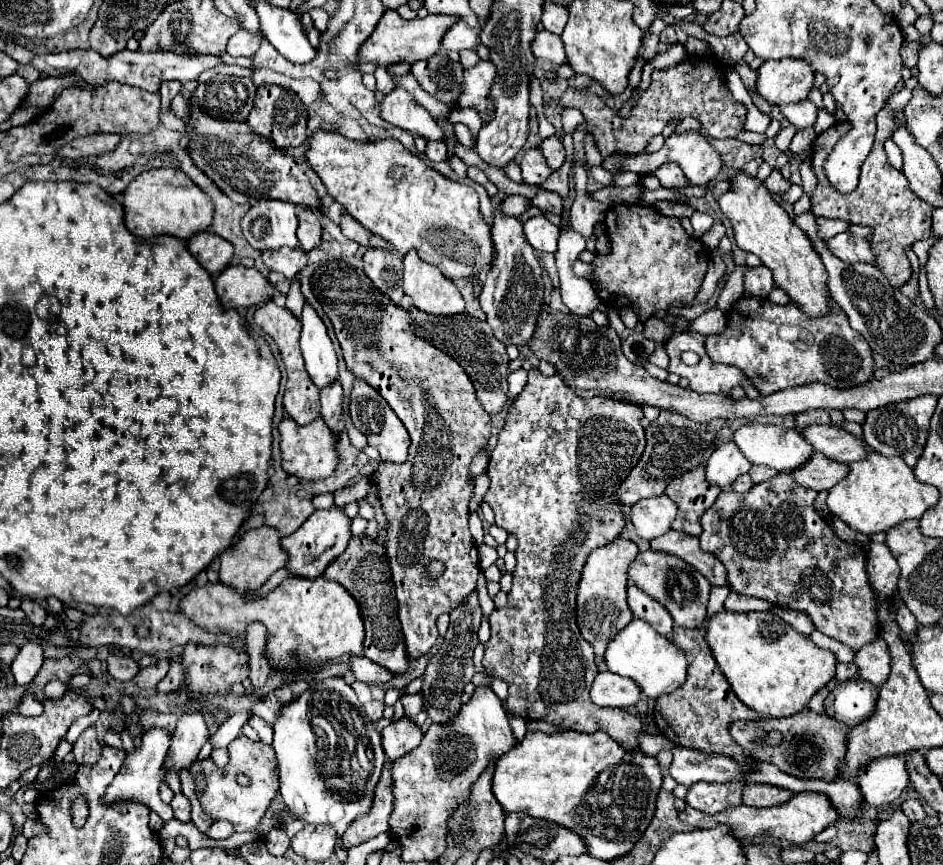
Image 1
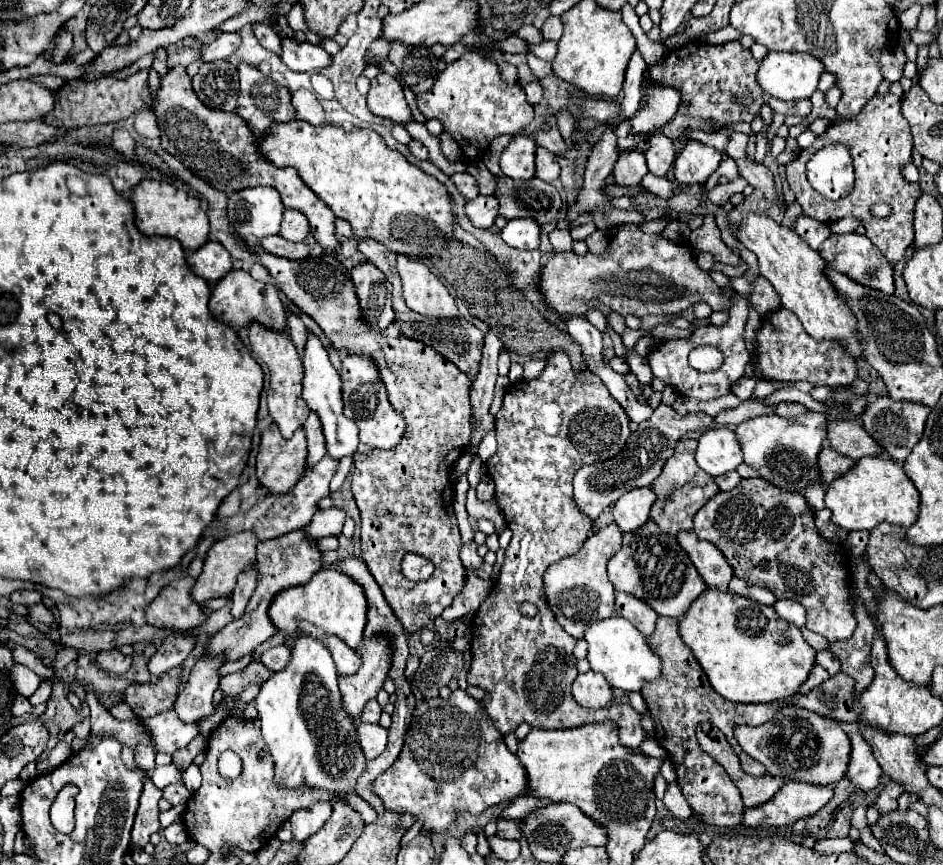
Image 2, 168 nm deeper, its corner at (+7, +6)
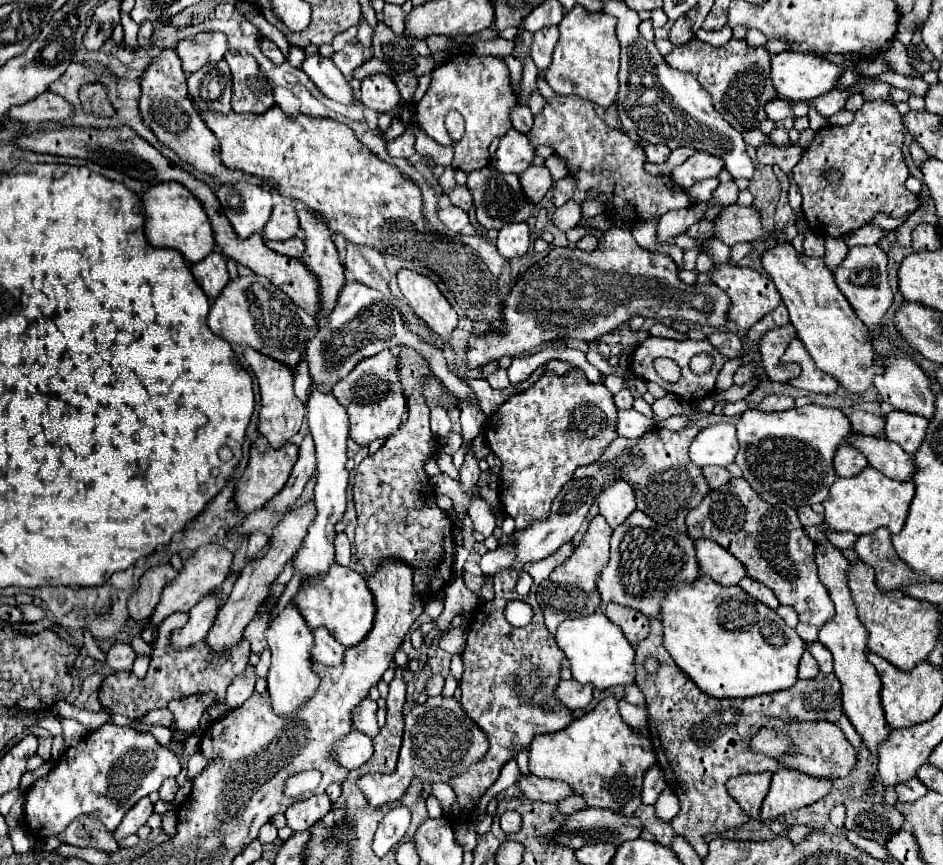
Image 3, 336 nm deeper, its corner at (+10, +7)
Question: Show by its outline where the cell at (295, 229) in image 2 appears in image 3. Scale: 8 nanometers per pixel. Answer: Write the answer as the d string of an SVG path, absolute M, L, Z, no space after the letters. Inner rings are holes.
M273 194L273 212L269 222L263 228L267 240L287 240L293 238L299 230L299 218L291 200L281 200Z

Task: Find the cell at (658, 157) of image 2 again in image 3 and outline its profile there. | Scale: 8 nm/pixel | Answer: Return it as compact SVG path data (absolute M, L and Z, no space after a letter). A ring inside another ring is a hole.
M643 144L643 152L653 164L663 164L671 154L671 150L665 144Z

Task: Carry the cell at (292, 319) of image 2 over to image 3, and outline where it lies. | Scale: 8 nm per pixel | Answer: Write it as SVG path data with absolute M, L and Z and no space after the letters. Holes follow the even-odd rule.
M305 356L301 360L301 366L297 368L297 376L295 376L295 396L307 404L309 400L309 390L311 390L311 376L309 376L309 370L305 368Z

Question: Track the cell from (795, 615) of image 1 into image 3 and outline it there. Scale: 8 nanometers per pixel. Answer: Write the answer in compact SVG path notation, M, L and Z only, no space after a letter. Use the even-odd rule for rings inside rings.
M779 606L779 608L777 608L777 614L785 620L787 626L793 626L793 628L795 628L795 626L799 624L799 620L797 620L797 612L795 612L793 608L789 608L789 606Z

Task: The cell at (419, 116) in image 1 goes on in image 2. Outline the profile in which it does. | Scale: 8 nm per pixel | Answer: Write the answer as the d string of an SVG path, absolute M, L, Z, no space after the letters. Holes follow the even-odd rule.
M380 73L378 77L372 79L370 91L368 91L368 109L374 115L386 117L386 119L390 119L394 123L402 123L402 125L406 125L414 119L412 109L404 99L400 81L386 73Z

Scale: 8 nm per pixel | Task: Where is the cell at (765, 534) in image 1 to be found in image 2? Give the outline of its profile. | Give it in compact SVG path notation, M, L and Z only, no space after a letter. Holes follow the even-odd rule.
M762 477L742 479L732 491L718 491L696 515L694 533L698 539L714 543L734 569L734 577L750 585L772 591L778 599L794 599L806 609L806 625L810 631L824 635L828 641L848 641L858 625L850 601L848 587L848 549L822 537L814 525L814 513L806 505L806 497L796 491L782 491Z

